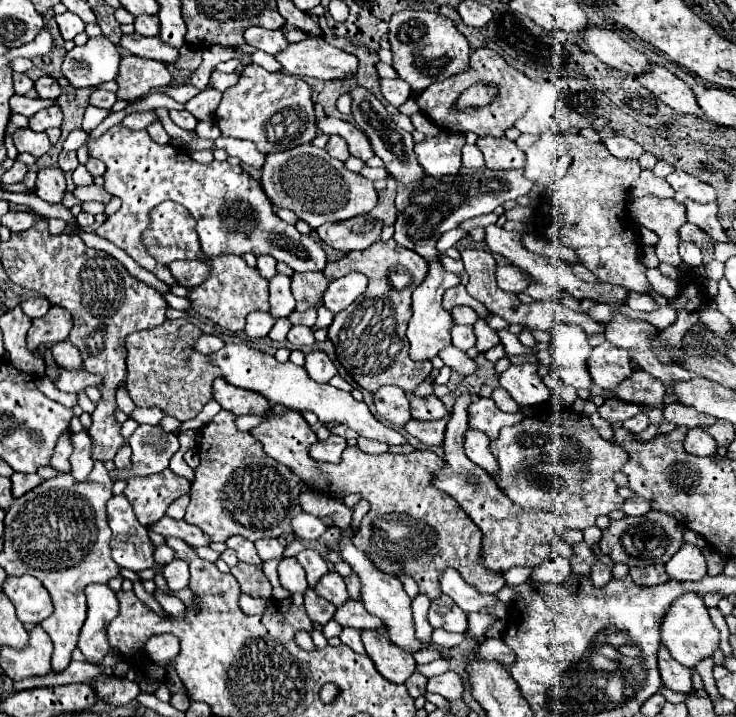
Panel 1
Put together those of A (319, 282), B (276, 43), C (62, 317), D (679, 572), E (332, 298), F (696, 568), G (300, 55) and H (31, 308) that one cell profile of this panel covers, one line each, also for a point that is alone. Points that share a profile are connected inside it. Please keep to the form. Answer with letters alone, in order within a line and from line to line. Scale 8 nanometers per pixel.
A
B
C
D F
E
G
H

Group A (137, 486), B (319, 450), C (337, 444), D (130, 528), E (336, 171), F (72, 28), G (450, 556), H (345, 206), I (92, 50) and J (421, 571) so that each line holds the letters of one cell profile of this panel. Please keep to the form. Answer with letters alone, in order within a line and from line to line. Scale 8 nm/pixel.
A
B C
D
E H
F
G J
I

